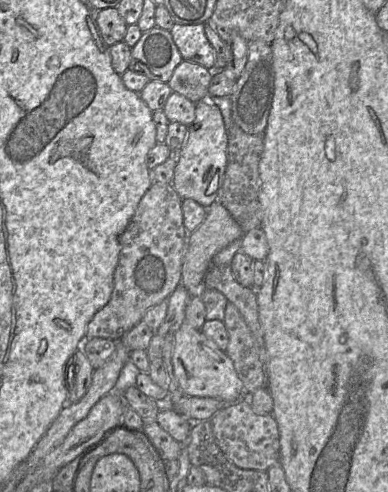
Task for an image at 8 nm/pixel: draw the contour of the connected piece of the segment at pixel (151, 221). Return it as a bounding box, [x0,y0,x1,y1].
[86,182,190,340]

